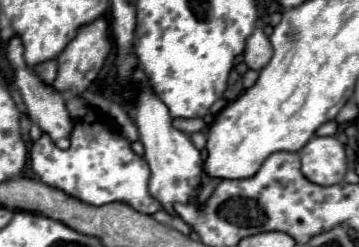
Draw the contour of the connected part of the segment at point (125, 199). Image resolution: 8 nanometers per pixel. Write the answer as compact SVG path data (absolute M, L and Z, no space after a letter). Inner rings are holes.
M91 109L85 117L75 121L69 149L59 149L51 141L51 137L47 137L47 133L41 133L41 137L31 147L29 159L31 171L39 181L87 205L101 207L107 203L127 203L129 207L145 215L161 211L159 201L151 197L145 185L145 169L147 169L145 159L141 161L137 157L131 149L131 141L119 129L115 129L111 119L99 109ZM129 157L133 165L129 165L127 169L125 162L129 162Z

